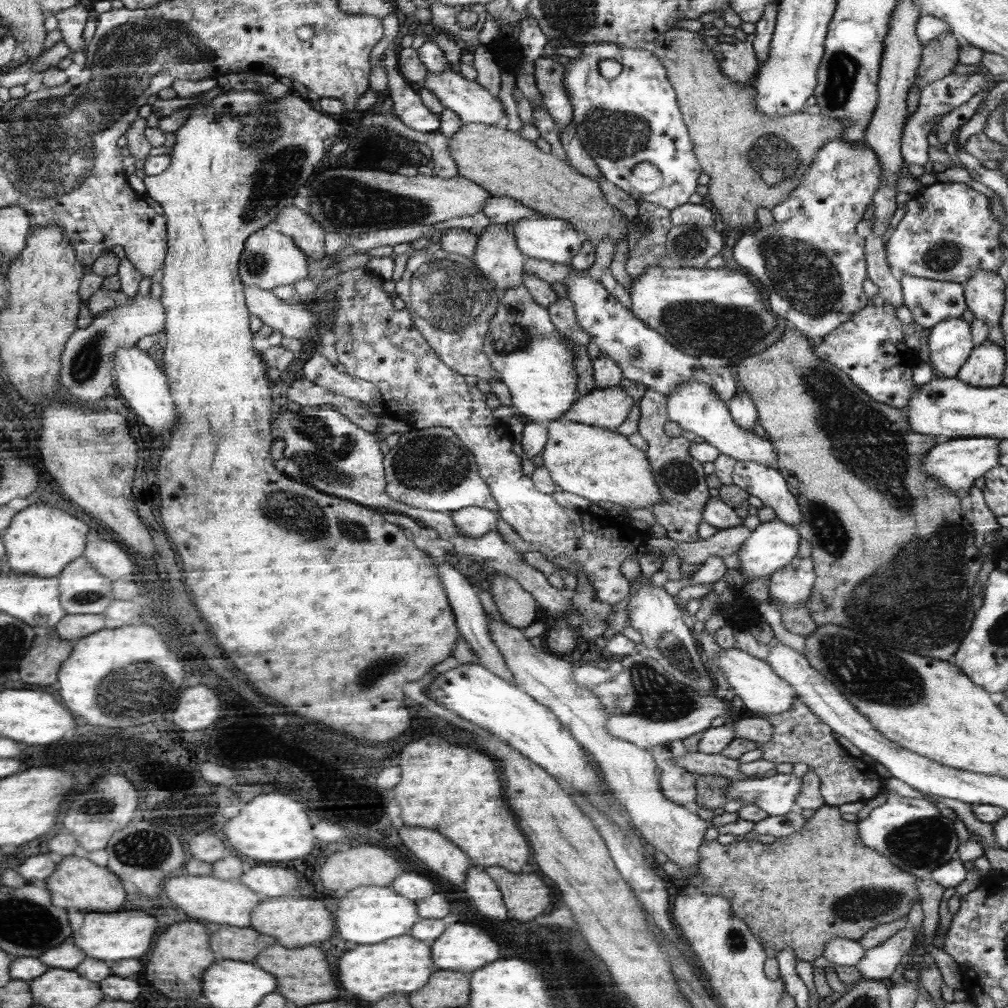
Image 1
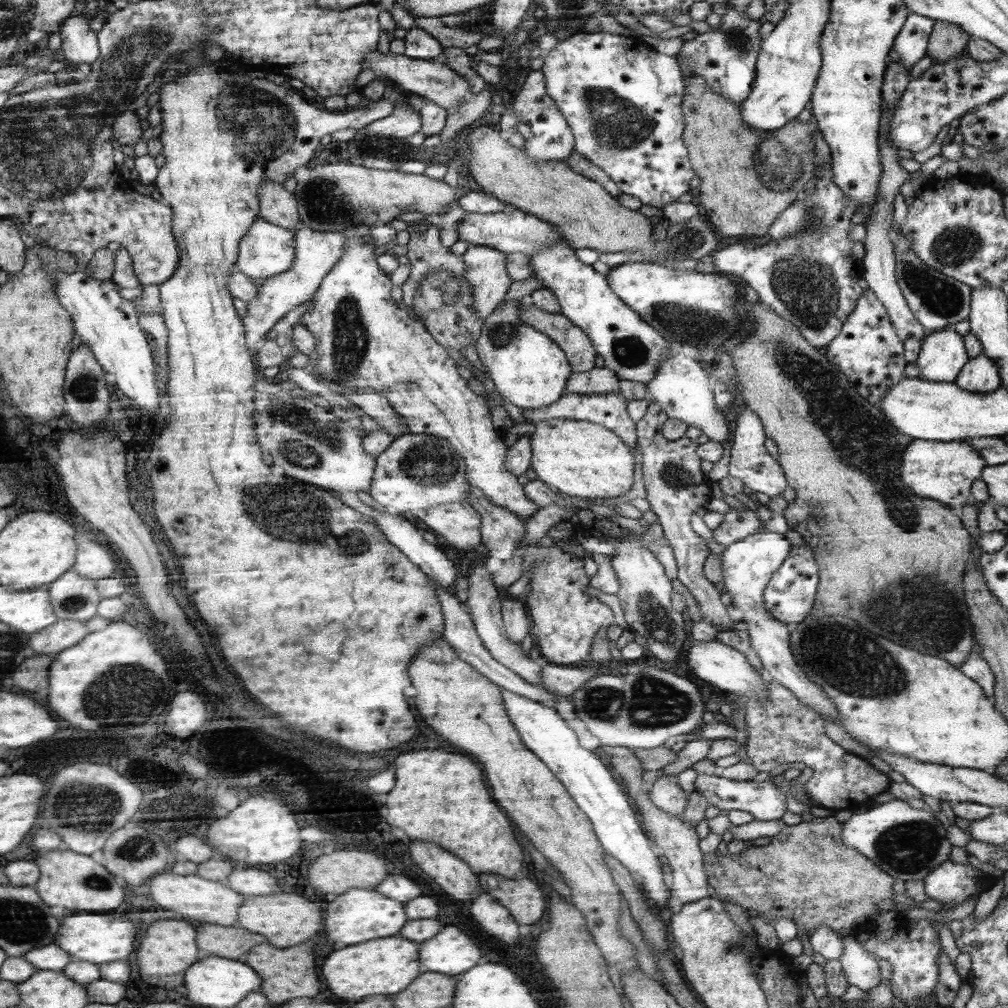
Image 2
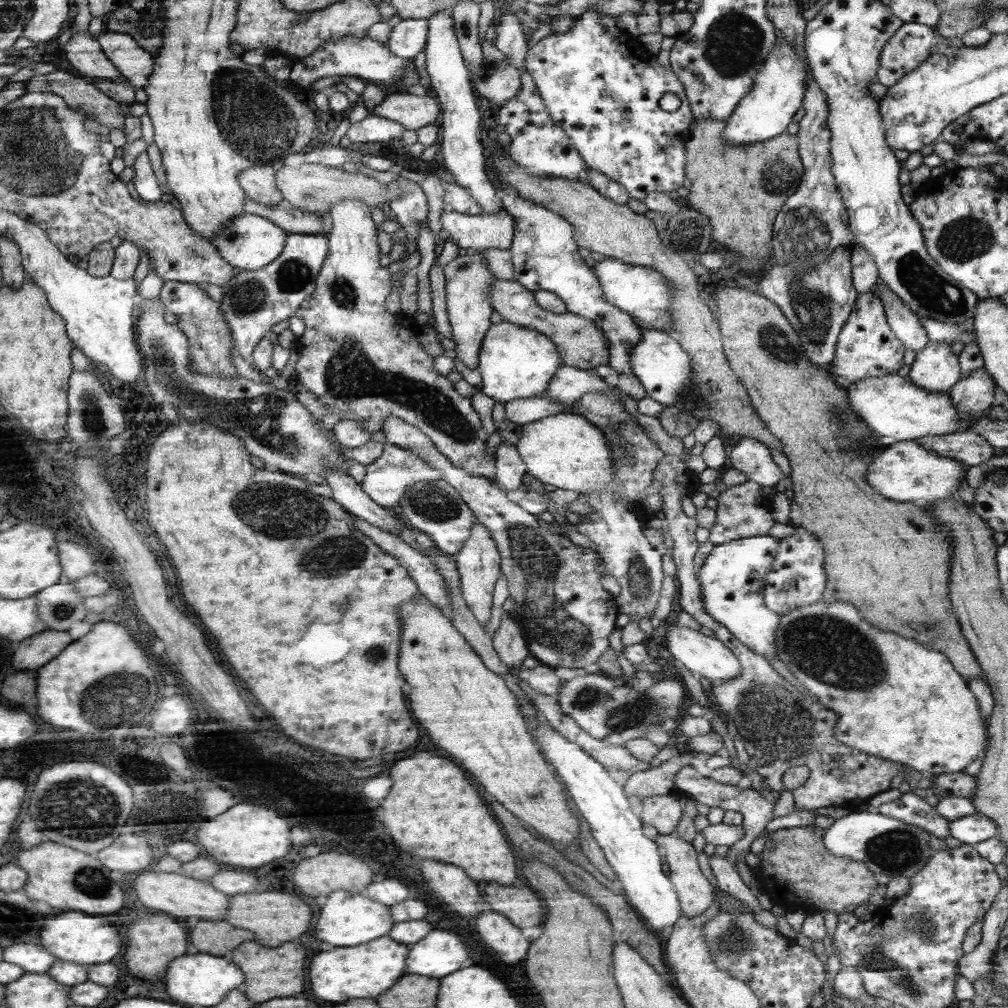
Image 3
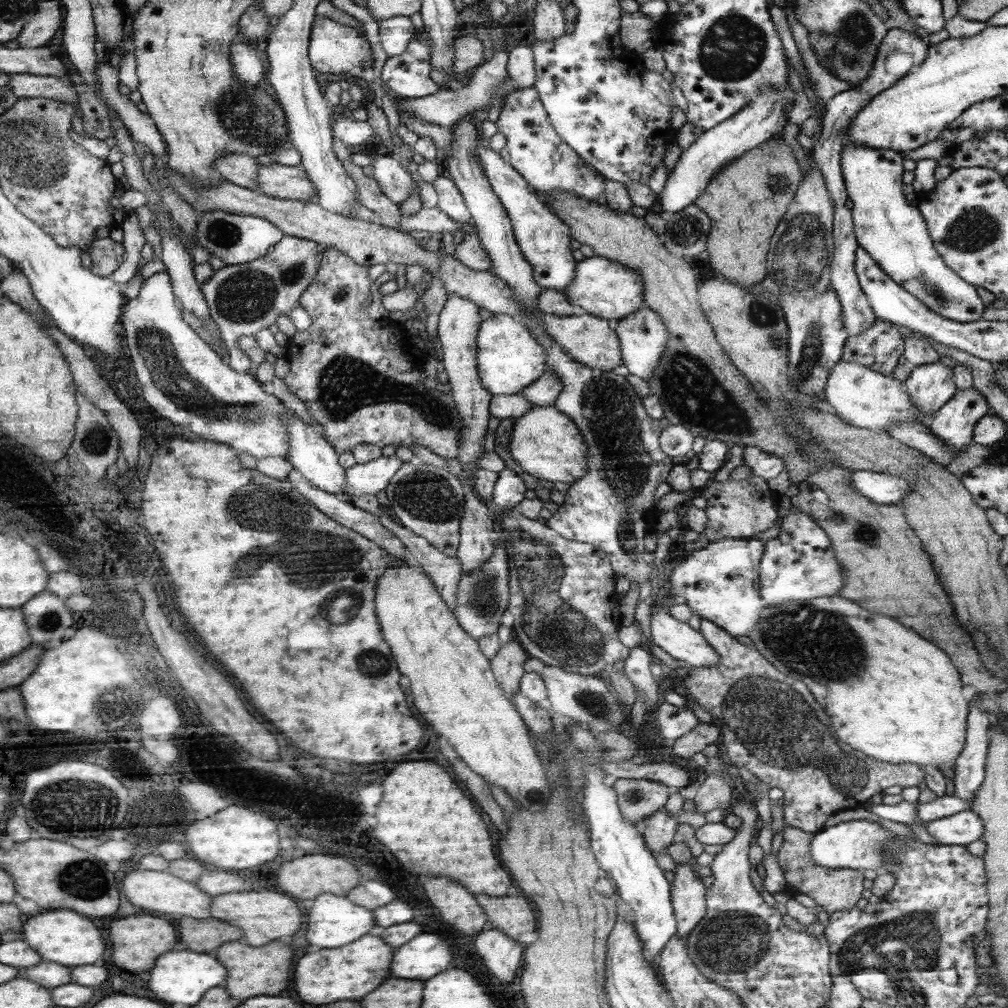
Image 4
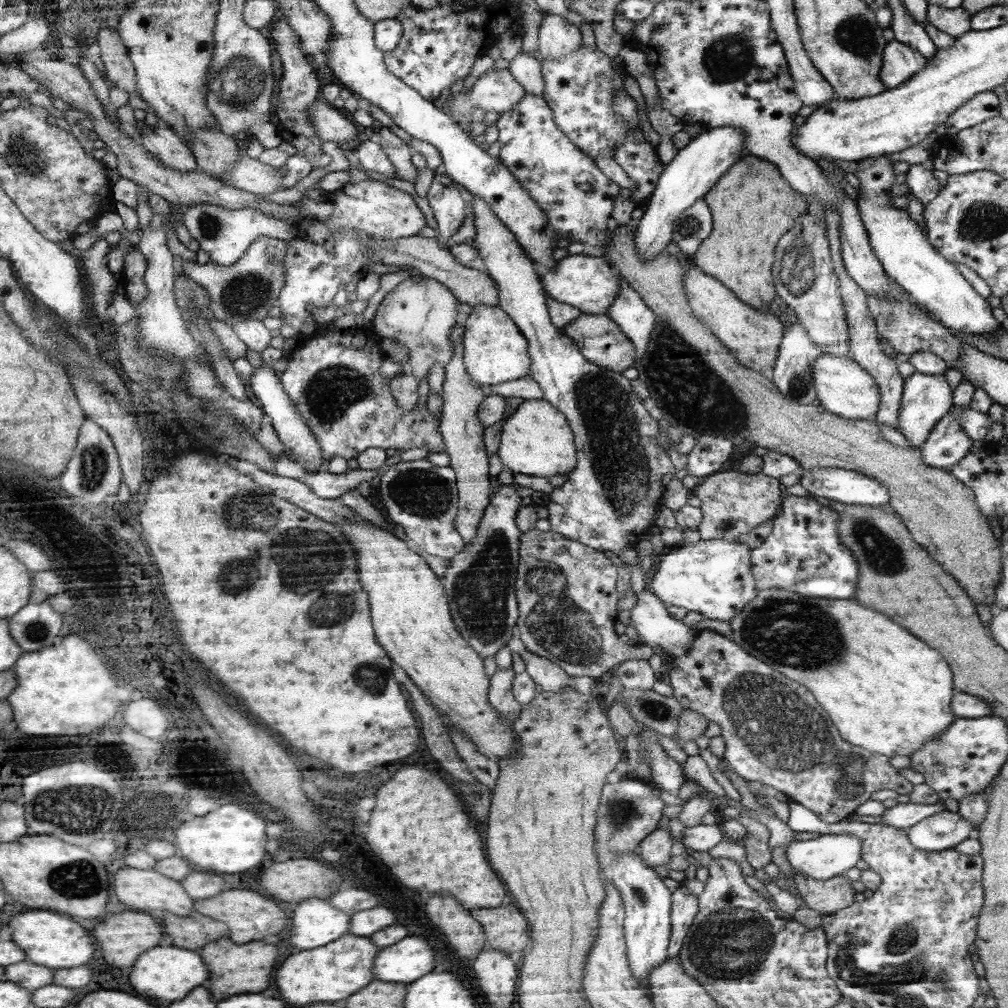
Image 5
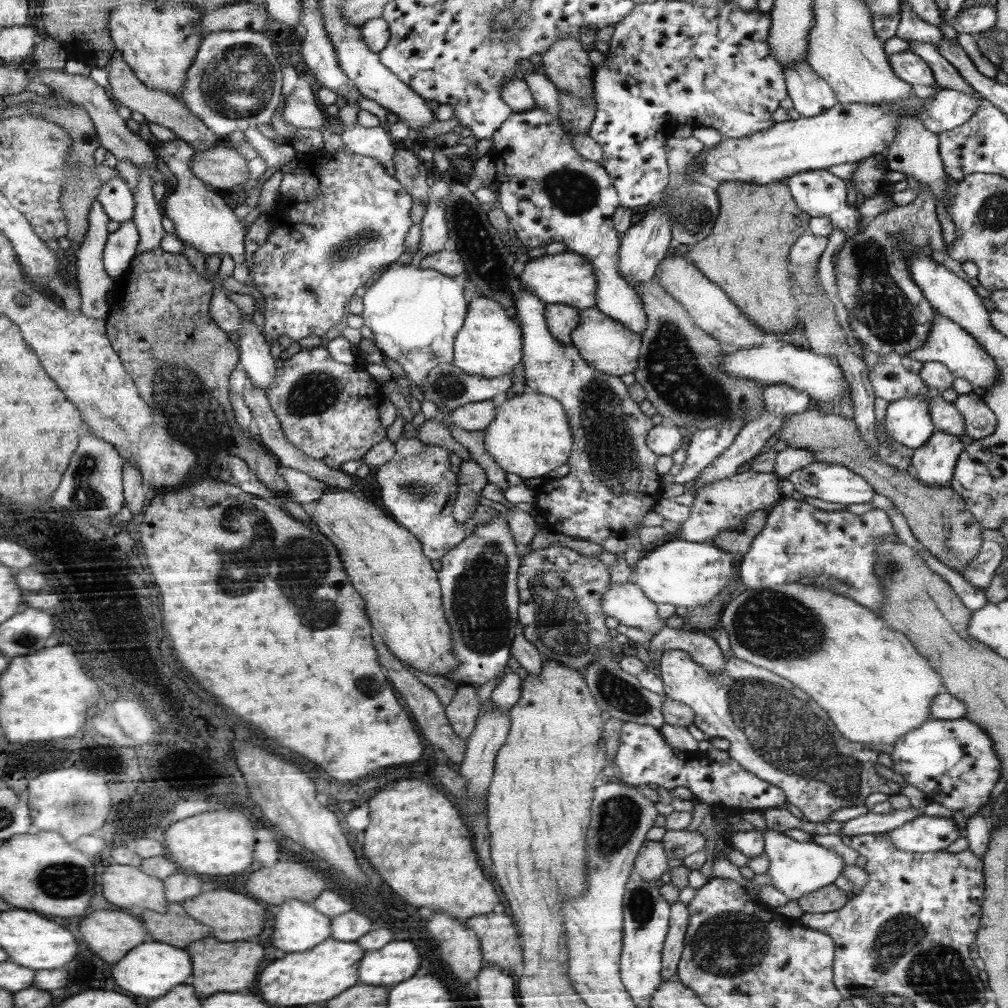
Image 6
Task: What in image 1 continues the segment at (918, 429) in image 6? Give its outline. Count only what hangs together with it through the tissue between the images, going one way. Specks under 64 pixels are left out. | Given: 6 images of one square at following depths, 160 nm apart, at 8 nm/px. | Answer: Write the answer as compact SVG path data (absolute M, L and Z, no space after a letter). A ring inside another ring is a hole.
M961 317L942 320L942 322L930 329L928 348L932 371L940 372L940 377L943 378L955 378L958 375L960 368L966 363L966 360L968 360L968 357L975 348L972 340L971 324Z

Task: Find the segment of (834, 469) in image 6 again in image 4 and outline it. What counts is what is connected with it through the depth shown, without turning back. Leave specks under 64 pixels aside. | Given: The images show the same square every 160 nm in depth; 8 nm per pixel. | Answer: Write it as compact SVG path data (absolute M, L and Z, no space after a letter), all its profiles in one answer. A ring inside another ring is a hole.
M854 471L851 487L878 504L896 505L911 491L908 479L890 473Z

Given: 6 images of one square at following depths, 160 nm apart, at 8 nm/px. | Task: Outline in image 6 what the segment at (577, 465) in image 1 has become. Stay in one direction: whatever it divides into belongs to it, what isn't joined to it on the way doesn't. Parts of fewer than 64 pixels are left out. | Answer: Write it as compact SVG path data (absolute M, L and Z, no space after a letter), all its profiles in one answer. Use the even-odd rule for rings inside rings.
M529 389L497 406L495 419L482 431L485 448L498 466L523 479L546 479L551 470L568 463L572 453L572 431L561 401Z

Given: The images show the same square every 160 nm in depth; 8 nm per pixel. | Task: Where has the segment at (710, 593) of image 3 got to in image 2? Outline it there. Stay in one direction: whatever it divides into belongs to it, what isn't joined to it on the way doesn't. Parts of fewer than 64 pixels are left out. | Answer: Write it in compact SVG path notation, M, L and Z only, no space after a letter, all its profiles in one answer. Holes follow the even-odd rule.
M760 531L751 534L744 540L734 542L726 546L722 555L722 570L724 584L722 589L729 592L731 603L737 606L740 614L739 620L746 622L746 630L750 634L751 646L762 661L765 674L790 689L790 692L798 696L802 704L809 705L823 719L841 722L841 716L828 698L828 695L816 684L802 668L801 663L796 659L790 644L790 632L788 625L776 620L768 612L764 603L764 592L768 588L773 575L789 558L792 550L792 542L782 533Z

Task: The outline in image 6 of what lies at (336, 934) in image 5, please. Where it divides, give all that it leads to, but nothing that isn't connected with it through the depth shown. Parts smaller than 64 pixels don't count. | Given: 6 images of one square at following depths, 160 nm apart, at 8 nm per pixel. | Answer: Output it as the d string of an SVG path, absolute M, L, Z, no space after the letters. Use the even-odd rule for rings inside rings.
M288 900L280 906L280 910L274 914L274 934L272 944L276 948L284 948L286 952L304 952L310 948L324 943L332 935L332 917L326 913L318 912L317 908L309 901Z

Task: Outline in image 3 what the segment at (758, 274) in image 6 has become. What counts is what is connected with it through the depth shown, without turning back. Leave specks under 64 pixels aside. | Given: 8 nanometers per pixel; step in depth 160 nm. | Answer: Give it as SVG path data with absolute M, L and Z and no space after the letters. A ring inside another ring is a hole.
M698 119L690 125L690 144L686 144L686 152L690 152L690 160L686 161L686 176L691 181L689 198L684 202L690 209L700 210L710 218L710 224L716 228L712 232L714 240L728 246L740 256L738 266L744 272L756 274L759 264L772 254L772 224L776 214L782 210L786 200L778 200L780 196L792 196L804 178L805 167L801 161L800 145L796 135L786 131L773 139L754 144L733 145L727 143L724 132L727 119Z

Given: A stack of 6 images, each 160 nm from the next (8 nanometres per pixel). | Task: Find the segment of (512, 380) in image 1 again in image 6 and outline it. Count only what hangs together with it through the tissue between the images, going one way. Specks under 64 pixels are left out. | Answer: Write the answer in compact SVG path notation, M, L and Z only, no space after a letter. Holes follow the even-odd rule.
M482 294L468 297L469 305L464 327L454 342L453 365L471 376L486 379L511 375L524 358L524 338L521 326L514 322L502 305Z

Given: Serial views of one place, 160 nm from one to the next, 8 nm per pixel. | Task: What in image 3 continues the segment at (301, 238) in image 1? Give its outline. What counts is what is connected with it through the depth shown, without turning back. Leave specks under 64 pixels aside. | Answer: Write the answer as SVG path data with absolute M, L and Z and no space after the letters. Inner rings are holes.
M256 165L240 174L240 183L246 196L264 206L278 206L285 203L278 188L275 171L271 165Z

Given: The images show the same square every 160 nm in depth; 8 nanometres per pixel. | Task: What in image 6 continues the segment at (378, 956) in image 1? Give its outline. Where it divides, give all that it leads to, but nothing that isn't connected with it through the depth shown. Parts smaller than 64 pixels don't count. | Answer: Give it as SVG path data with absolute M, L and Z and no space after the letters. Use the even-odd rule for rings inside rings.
M329 937L310 952L298 952L278 958L260 972L258 978L260 996L270 1004L280 1006L304 1006L332 1000L350 986L358 984L358 964L365 951L357 942L334 940Z

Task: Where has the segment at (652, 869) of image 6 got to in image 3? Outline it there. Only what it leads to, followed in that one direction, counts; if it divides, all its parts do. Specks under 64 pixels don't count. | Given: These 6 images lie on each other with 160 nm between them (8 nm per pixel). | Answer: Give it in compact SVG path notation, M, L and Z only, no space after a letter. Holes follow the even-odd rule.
M680 794L660 795L642 800L642 822L656 828L660 834L674 833L683 816L680 797Z

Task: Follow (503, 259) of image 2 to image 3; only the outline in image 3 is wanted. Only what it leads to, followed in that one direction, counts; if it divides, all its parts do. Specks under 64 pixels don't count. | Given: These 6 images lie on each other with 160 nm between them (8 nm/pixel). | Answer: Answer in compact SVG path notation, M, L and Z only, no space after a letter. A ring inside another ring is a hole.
M469 250L464 256L458 255L443 268L446 281L446 312L455 343L454 351L466 367L474 370L479 367L481 345L484 343L486 332L492 326L490 317L494 309L489 292L496 277L481 254L474 250Z

